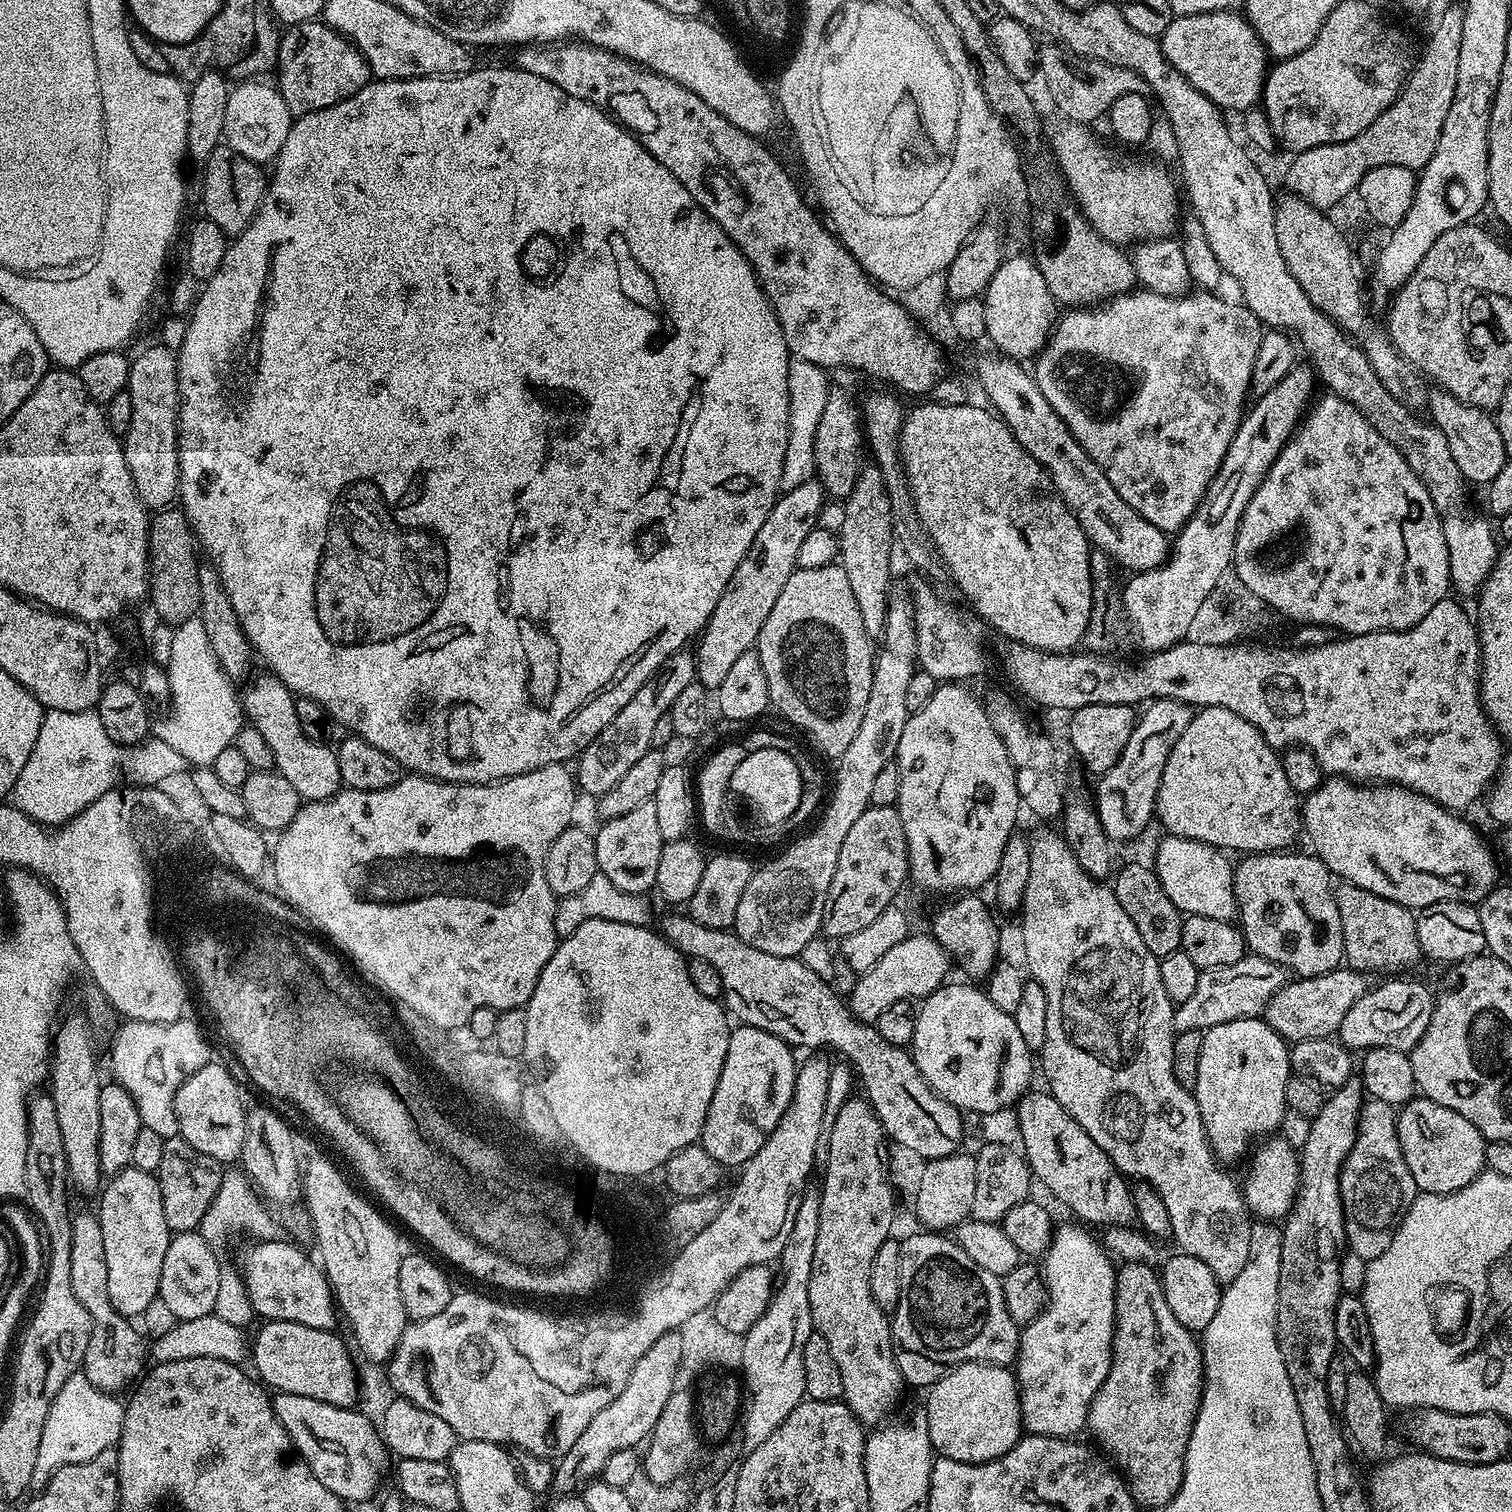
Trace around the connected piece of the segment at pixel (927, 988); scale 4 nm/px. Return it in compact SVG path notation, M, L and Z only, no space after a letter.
M931 934L924 936L905 935L869 972L855 981L850 993L850 1011L857 1020L875 1022L890 1006L905 1002L916 1002L929 996L935 988L949 979L950 957L946 949Z

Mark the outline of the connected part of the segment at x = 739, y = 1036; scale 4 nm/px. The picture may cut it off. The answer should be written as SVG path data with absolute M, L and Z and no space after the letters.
M749 1024L736 1026L728 1033L728 1049L722 1066L722 1074L718 1078L718 1086L714 1090L714 1098L710 1098L710 1106L706 1110L704 1125L700 1127L699 1143L725 1169L739 1169L747 1160L754 1158L758 1150L766 1142L766 1138L778 1126L782 1114L792 1097L792 1087L796 1081L798 1060L795 1060L793 1049L784 1041L766 1030L758 1030Z

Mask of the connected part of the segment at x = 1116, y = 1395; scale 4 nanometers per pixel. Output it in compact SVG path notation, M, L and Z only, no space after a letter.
M1148 1262L1121 1265L1116 1273L1116 1336L1112 1339L1112 1365L1106 1382L1102 1382L1092 1400L1086 1428L1096 1435L1099 1447L1122 1473L1137 1505L1160 1510L1176 1497L1184 1481L1186 1450L1200 1396L1204 1393L1204 1354L1197 1337L1182 1326L1182 1322L1174 1318L1170 1306L1166 1306L1166 1294L1157 1269L1152 1269Z

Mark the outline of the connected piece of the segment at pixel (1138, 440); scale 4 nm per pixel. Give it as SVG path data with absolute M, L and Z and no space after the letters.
M1133 290L1123 292L1121 296L1113 296L1111 300L1090 308L1077 308L1068 310L1055 321L1052 334L1047 344L1035 357L1034 375L1038 390L1054 406L1054 410L1066 422L1070 434L1074 434L1076 441L1086 450L1086 454L1097 466L1110 478L1110 486L1118 490L1118 494L1133 510L1146 522L1158 526L1165 534L1175 534L1186 523L1196 508L1204 501L1208 488L1216 479L1218 470L1226 458L1226 452L1236 431L1240 428L1240 421L1246 415L1244 395L1249 395L1254 374L1254 362L1258 354L1262 325L1260 319L1255 316L1243 303L1227 304L1219 300L1216 294L1207 291L1197 291L1197 296L1185 294L1183 296L1163 296L1157 292L1147 290Z

